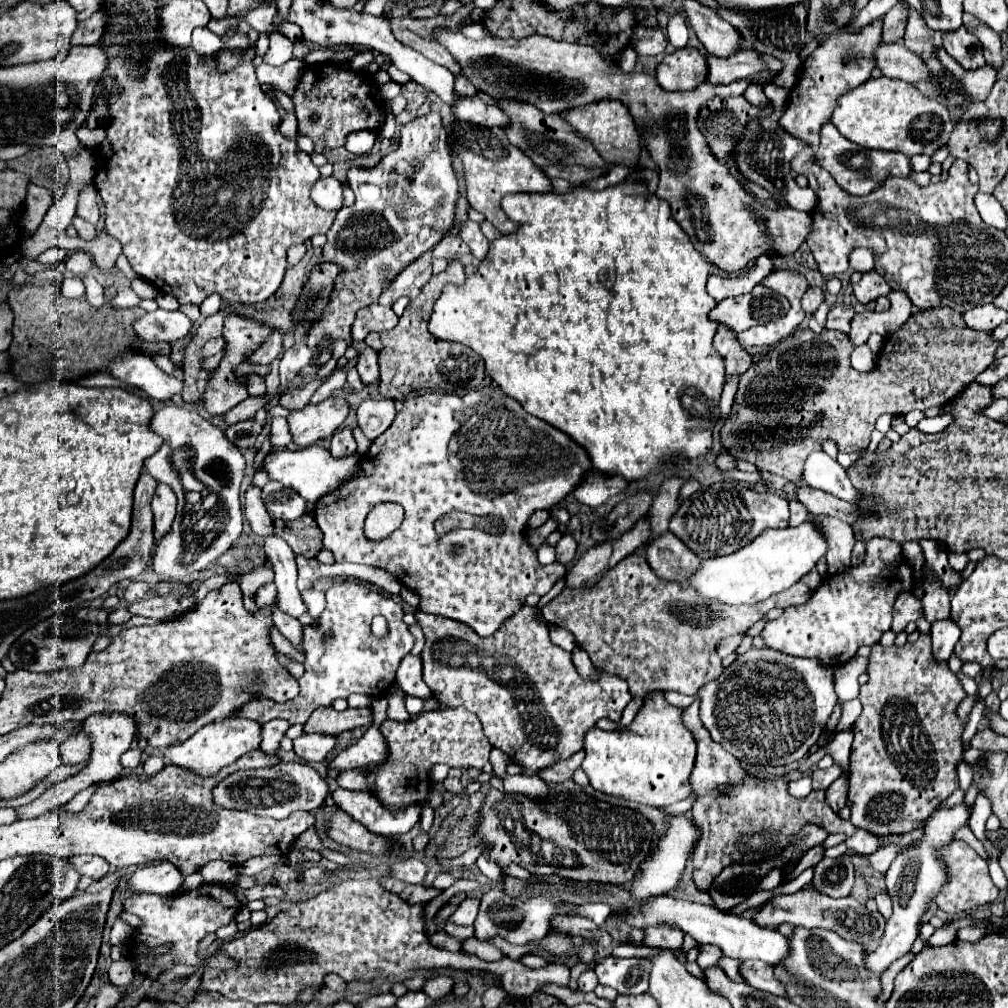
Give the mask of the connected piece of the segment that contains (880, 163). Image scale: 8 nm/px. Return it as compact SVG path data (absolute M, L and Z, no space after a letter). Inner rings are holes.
M830 121L820 131L820 145L814 151L814 159L850 195L868 195L870 191L878 189L878 185L882 185L882 181L886 177L908 177L914 173L910 157L906 157L904 153L886 153L886 151L876 151L876 149L866 149L866 147L854 145L852 141L844 139L840 135L840 131L834 125L830 125ZM854 157L864 157L864 159L862 159L862 163L854 163L852 161Z

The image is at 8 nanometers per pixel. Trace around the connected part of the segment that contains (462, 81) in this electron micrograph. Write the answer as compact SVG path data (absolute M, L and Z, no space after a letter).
M458 75L456 77L456 91L460 95L476 95L476 87L464 75Z

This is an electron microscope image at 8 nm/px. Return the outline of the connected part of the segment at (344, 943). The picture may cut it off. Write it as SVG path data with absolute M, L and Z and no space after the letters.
M378 877L368 880L349 880L338 883L326 891L320 891L316 897L302 899L292 905L288 911L280 911L274 919L268 923L252 929L244 937L224 941L218 951L228 953L234 961L236 967L232 969L214 969L214 967L204 967L200 985L204 991L216 991L222 993L228 999L244 999L250 1001L254 999L256 993L266 995L266 1003L278 1003L278 1005L296 1005L298 995L304 987L310 989L322 989L324 987L324 977L328 973L338 973L344 981L372 981L376 977L398 977L410 971L430 971L430 969L440 969L440 967L454 967L454 969L484 969L492 971L502 977L502 989L512 995L512 997L530 997L536 993L542 985L546 983L556 983L562 987L568 987L570 983L570 967L564 963L554 963L544 969L530 969L524 967L520 961L514 959L500 959L494 963L482 961L480 957L466 953L466 951L446 951L438 949L436 945L430 943L430 937L426 933L426 923L424 923L424 903L410 905L396 893L388 891Z

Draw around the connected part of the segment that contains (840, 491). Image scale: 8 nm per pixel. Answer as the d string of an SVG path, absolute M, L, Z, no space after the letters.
M814 451L806 459L802 477L808 483L808 487L828 491L834 497L850 501L850 503L858 503L860 501L860 495L852 487L844 467L836 459L832 459L830 455L826 455L824 451Z

